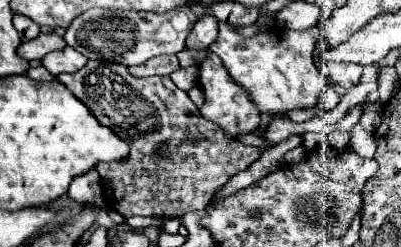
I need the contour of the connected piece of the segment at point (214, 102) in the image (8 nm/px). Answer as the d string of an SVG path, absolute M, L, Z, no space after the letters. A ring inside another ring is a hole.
M207 52L205 60L199 66L199 86L205 94L205 104L201 106L201 114L207 120L217 122L217 126L221 126L231 138L235 138L237 134L243 134L243 132L257 130L259 114L261 114L257 104L253 102L253 98L249 98L249 94L247 94L247 90L243 90L243 86L233 82L231 74L225 70L223 62L213 52Z

